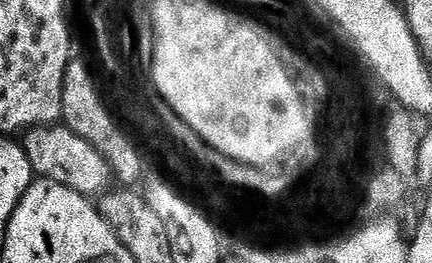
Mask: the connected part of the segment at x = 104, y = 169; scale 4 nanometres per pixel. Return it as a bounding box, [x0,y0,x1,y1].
[21,126,112,198]

